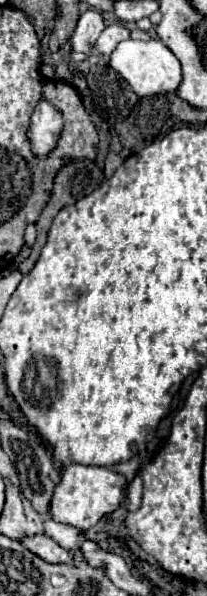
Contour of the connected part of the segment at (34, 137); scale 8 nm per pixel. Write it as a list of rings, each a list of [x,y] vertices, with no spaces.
[[[42,99],[32,113],[32,121],[28,129],[34,155],[46,157],[54,149],[60,131],[62,131],[62,117],[58,109],[54,109],[46,99]]]

